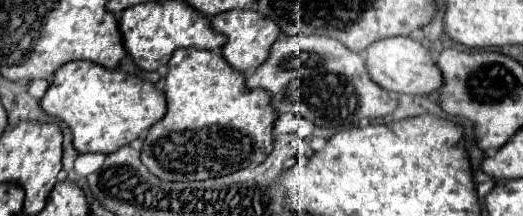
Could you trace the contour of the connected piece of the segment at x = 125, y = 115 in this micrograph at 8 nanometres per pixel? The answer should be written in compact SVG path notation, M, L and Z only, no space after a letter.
M69 62L65 66L61 66L55 76L51 78L49 90L41 100L43 110L49 116L57 116L61 118L73 132L73 146L85 154L85 152L103 152L103 154L111 154L117 148L121 148L123 144L129 144L133 140L137 140L139 136L143 136L157 120L161 120L161 116L165 116L165 94L161 90L155 88L153 82L143 80L135 74L127 74L123 70L107 70L101 64L95 62Z

